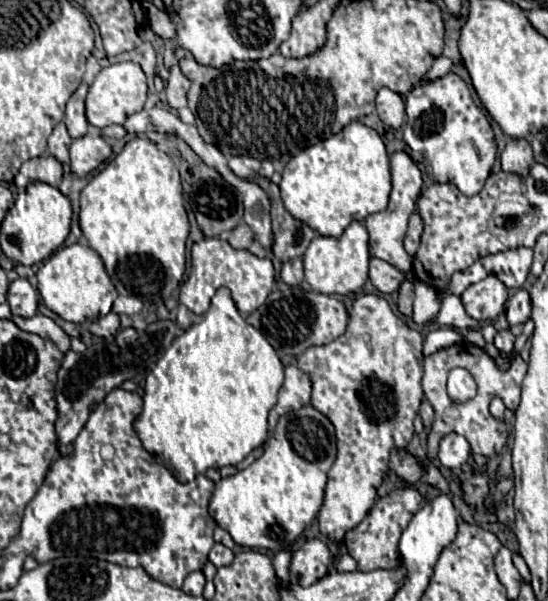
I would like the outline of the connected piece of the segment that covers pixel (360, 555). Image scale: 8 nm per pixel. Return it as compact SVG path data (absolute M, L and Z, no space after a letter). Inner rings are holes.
M400 487L390 495L382 497L366 515L366 519L350 533L346 533L346 547L350 555L358 563L358 571L374 571L374 569L396 569L400 567L400 551L398 541L402 531L406 529L412 515L420 509L420 493L414 487Z

